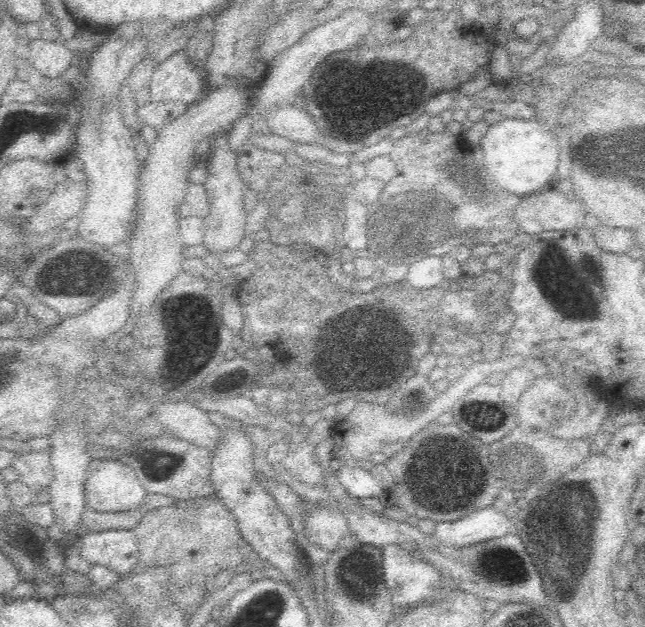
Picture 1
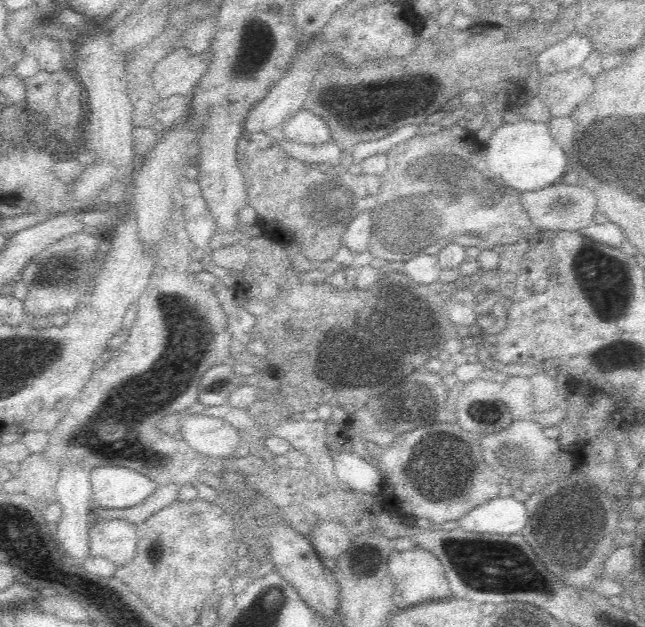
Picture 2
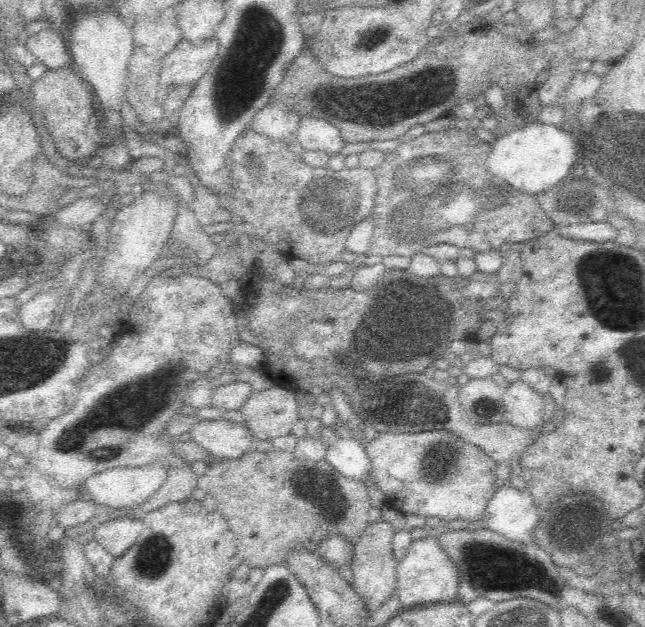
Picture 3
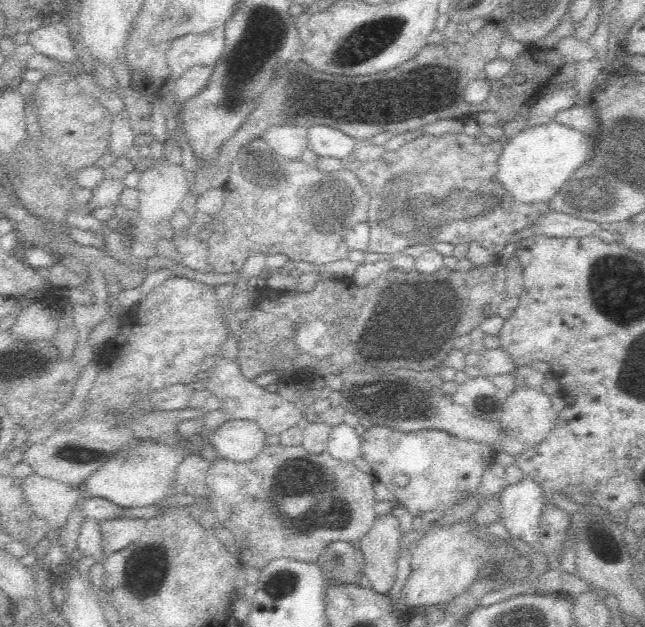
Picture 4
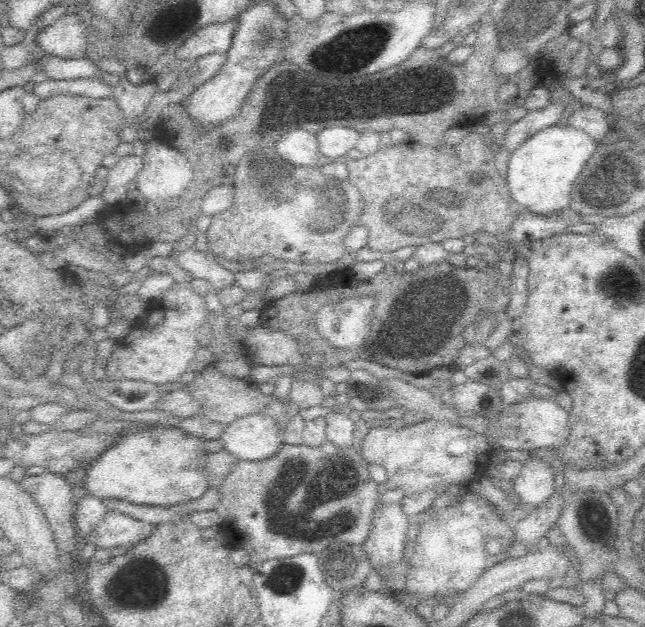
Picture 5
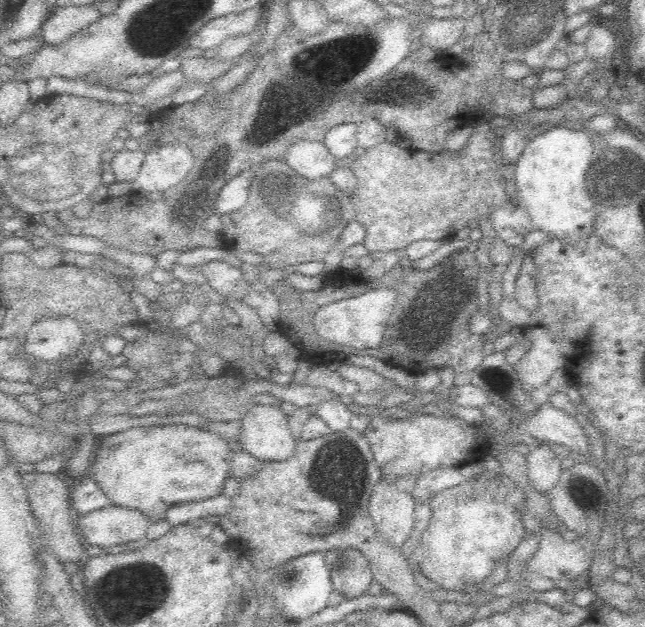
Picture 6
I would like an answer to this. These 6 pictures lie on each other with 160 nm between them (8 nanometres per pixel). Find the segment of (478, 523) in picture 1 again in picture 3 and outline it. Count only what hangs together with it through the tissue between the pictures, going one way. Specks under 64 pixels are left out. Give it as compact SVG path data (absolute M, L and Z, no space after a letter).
M501 485L480 520L484 520L484 528L510 540L534 542L538 508L523 485Z

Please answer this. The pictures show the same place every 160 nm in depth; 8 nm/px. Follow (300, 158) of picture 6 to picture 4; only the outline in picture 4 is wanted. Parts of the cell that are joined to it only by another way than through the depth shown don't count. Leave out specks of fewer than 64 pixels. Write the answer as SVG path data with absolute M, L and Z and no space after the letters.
M276 126L262 138L278 156L298 158L306 148L306 130L306 126Z

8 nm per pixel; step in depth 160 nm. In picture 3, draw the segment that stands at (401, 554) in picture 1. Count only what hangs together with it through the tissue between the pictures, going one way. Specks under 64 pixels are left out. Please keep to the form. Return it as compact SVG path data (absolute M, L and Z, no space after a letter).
M436 538L414 540L410 552L398 562L395 582L395 593L400 598L402 606L438 604L454 600L454 592L458 590L459 573L452 558L440 546Z

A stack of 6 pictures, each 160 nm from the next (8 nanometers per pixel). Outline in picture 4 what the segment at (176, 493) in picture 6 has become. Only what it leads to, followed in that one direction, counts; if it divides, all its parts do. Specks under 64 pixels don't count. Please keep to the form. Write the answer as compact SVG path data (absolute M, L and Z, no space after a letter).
M154 440L138 441L90 474L84 484L84 496L106 498L116 506L135 512L143 506L156 506L166 496L174 494L174 474L186 454L188 450L179 444L167 446Z

